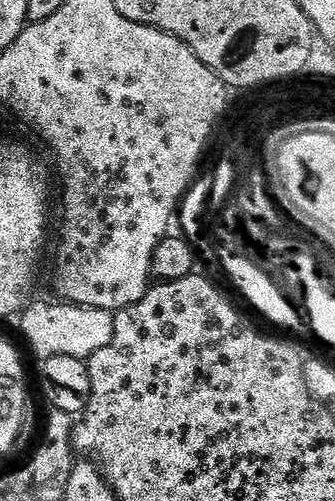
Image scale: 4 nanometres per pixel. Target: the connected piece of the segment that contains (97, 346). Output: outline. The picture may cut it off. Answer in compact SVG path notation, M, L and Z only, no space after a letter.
M37 301L28 304L22 310L18 321L20 320L19 329L23 332L24 339L31 344L31 349L40 362L57 355L86 359L101 351L101 347L109 347L109 339L113 339L115 322L115 313L112 310L70 303L54 305L51 301Z

